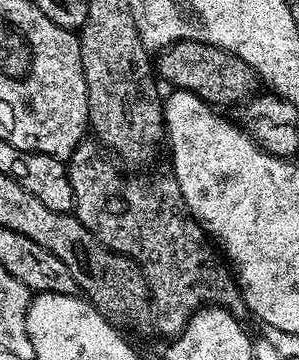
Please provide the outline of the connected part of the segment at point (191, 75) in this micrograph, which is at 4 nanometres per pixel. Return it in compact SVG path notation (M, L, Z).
M179 40L176 44L171 44L164 49L158 56L158 76L161 81L169 80L173 89L181 88L187 92L198 94L198 98L202 98L207 104L213 106L236 103L239 105L253 95L254 89L252 87L258 84L256 73L253 72L250 65L242 62L242 58L238 58L233 52L227 52L213 44L205 44L203 40Z

